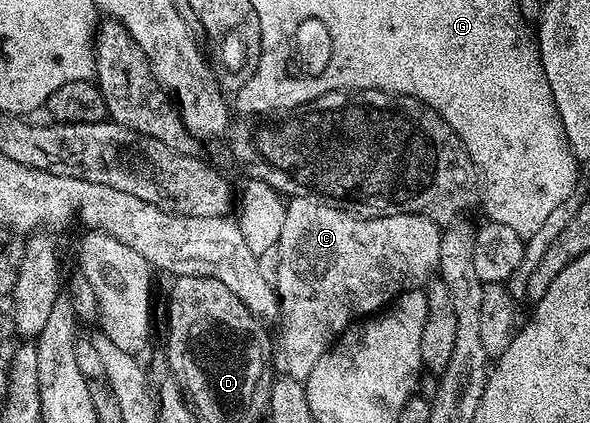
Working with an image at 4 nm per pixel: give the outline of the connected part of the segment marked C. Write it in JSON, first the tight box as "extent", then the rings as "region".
{"extent":[276,196,442,380],"region":[[[318,196],[291,197],[285,207],[283,227],[276,245],[276,293],[282,322],[282,335],[278,338],[278,350],[282,353],[281,373],[288,378],[304,380],[316,360],[320,360],[320,356],[324,356],[353,323],[389,307],[403,293],[402,285],[417,254],[418,264],[424,270],[433,271],[438,264],[442,230],[433,217],[386,212],[378,216],[382,218],[357,218],[341,208],[346,209]]]}

